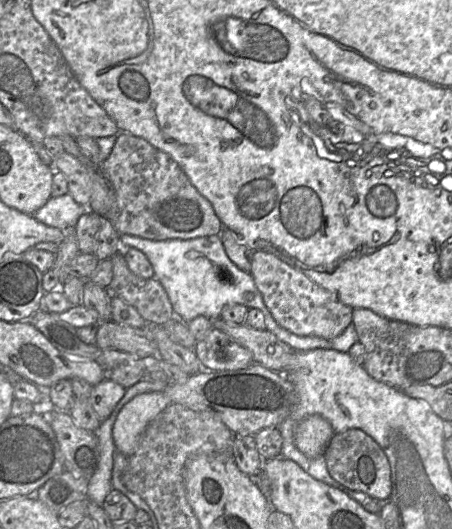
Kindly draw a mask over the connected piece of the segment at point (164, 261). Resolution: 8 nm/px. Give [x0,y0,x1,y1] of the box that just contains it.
[120,234,269,322]

